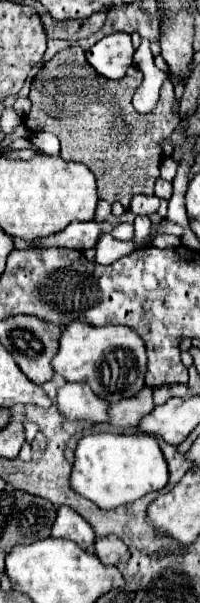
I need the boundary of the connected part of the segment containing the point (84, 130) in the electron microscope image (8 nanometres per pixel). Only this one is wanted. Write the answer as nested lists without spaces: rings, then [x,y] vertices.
[[[72,45],[66,47],[64,51],[56,53],[48,63],[44,63],[44,67],[38,71],[38,75],[32,81],[32,89],[30,89],[30,99],[32,99],[32,109],[26,115],[24,123],[32,133],[38,131],[50,131],[54,133],[60,143],[62,143],[62,159],[64,161],[78,161],[84,163],[96,177],[98,183],[98,197],[108,201],[108,203],[116,203],[120,201],[126,209],[130,205],[130,199],[138,193],[142,195],[152,195],[154,193],[154,181],[160,177],[160,161],[162,161],[162,151],[158,147],[158,143],[166,137],[172,135],[172,131],[178,127],[178,123],[182,118],[177,108],[174,86],[168,78],[164,81],[160,91],[160,99],[156,109],[146,115],[138,113],[132,107],[132,95],[136,91],[136,87],[142,81],[142,71],[136,69],[134,65],[128,69],[128,73],[116,81],[110,83],[104,77],[100,77],[90,63],[84,57],[84,49],[80,45]]]

